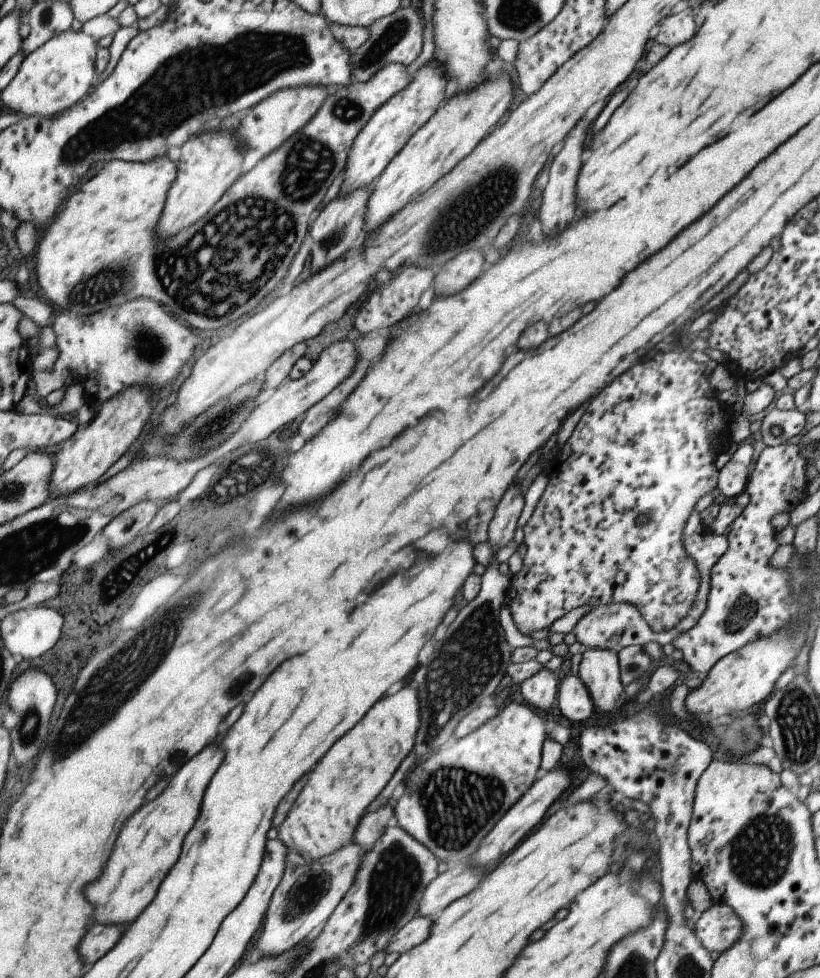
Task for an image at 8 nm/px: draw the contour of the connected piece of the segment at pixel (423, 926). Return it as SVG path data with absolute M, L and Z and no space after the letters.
M417 915L411 919L392 939L390 946L385 950L385 953L399 952L400 954L406 953L423 944L433 930L435 918L428 916Z

